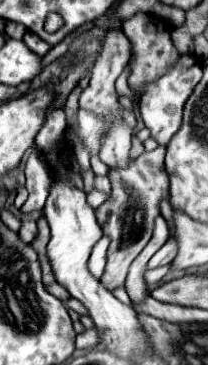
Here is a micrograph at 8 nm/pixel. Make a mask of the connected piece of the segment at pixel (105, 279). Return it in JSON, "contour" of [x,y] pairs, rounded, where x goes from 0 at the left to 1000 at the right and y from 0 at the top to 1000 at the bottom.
{"contour":[[[755,403],[726,419],[688,419],[659,436],[630,436],[601,463],[524,463],[514,485],[534,490],[534,540],[457,573],[466,605],[495,638],[534,655],[514,688],[514,737],[486,759],[486,775],[514,792],[563,792],[601,781],[620,726],[716,666],[736,644],[745,595],[774,589],[764,556],[813,534],[813,479],[793,479],[793,408]]]}

